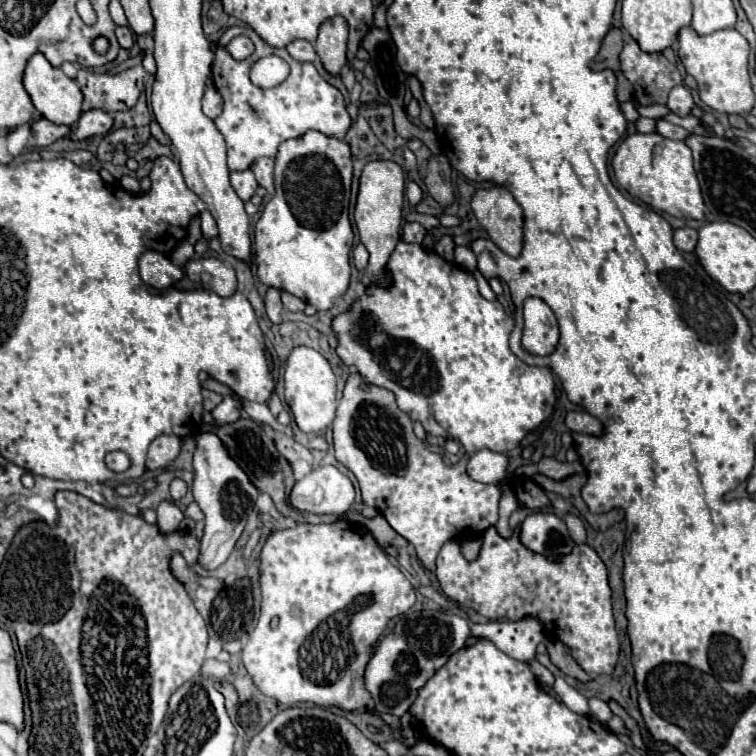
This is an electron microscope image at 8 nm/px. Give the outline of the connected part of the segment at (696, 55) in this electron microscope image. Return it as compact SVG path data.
M693 27L679 29L679 59L685 71L695 77L701 101L717 113L749 113L753 107L753 91L749 81L749 43L735 29L697 35Z

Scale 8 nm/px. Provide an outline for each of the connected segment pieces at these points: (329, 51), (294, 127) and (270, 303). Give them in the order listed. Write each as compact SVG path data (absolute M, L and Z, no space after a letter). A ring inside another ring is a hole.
M331 17L319 27L315 51L329 75L339 75L347 63L347 23L343 17Z
M229 27L221 35L217 51L215 51L211 79L213 79L215 89L223 97L223 113L219 117L215 117L213 123L225 137L229 169L231 171L251 169L255 173L257 183L261 187L265 187L269 191L269 195L273 195L273 159L275 159L275 153L277 153L277 147L281 141L299 137L307 129L317 129L329 137L341 139L341 137L345 137L345 133L351 125L343 95L333 85L329 85L311 63L295 61L287 53L287 49L269 47L251 27ZM237 35L245 35L245 37L253 39L253 43L255 43L253 55L243 61L233 59L225 47L227 41L231 41ZM271 53L285 59L291 65L291 73L281 85L277 85L273 89L259 89L249 83L249 67L255 63L257 57L265 57Z
M267 289L267 295L265 295L265 309L267 309L267 315L271 319L271 323L281 323L281 291L277 289Z

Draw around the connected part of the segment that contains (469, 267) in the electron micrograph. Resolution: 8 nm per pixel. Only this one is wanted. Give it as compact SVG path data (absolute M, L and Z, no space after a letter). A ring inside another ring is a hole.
M463 245L455 247L455 263L459 263L469 273L473 273L477 269L477 259L475 259L473 251L469 247L463 247Z

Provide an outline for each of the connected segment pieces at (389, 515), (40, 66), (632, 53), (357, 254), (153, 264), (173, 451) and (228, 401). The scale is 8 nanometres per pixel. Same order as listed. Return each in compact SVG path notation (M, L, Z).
M359 375L349 377L345 383L343 397L339 401L337 415L333 421L333 443L335 443L337 461L343 463L349 471L353 471L353 475L359 481L363 503L379 509L379 513L389 521L389 525L409 543L415 545L421 563L431 571L435 557L445 541L451 541L461 533L467 537L479 537L481 531L495 525L499 519L497 515L499 487L469 479L469 475L465 473L467 455L457 465L445 465L437 453L431 453L427 449L427 443L415 437L413 423L405 413L399 411L393 393L365 383Z
M35 53L27 61L25 75L23 75L23 85L25 85L25 91L29 93L29 97L33 101L33 107L45 119L49 119L49 121L53 121L57 125L75 125L77 119L81 117L83 95L81 95L79 85L73 79L69 79L59 67L53 67L43 53Z
M635 41L621 51L621 71L631 81L641 105L665 105L671 89L683 82L677 67L663 53L645 53Z
M359 243L357 247L355 247L355 251L353 251L353 263L355 263L355 267L361 271L361 273L365 273L365 269L367 269L367 263L369 263L369 253L367 253L367 249Z
M145 251L139 257L139 275L147 285L155 289L165 289L179 281L183 277L183 271L177 265L173 265L163 253Z
M159 435L153 439L147 451L147 469L157 471L167 467L181 451L181 439L177 435Z
M225 397L213 411L213 419L221 425L221 423L233 423L239 419L239 411L241 411L241 401L239 397Z

